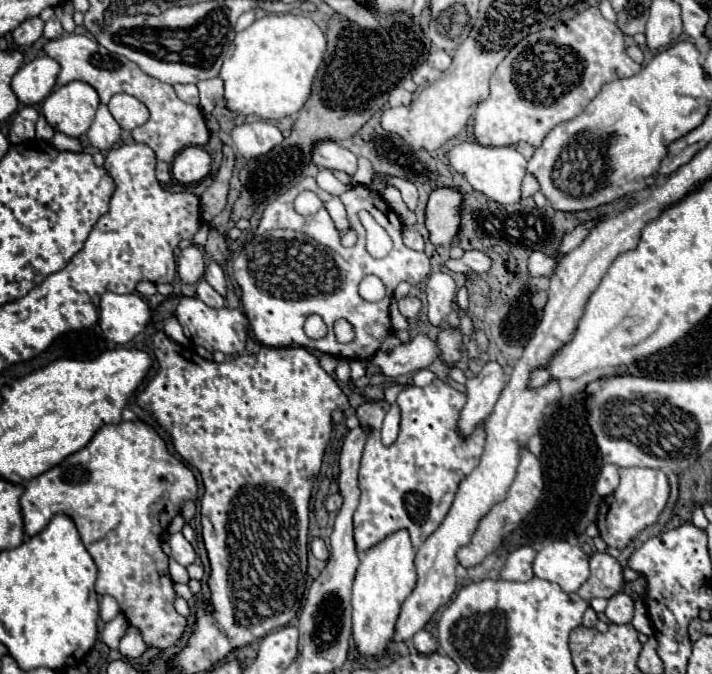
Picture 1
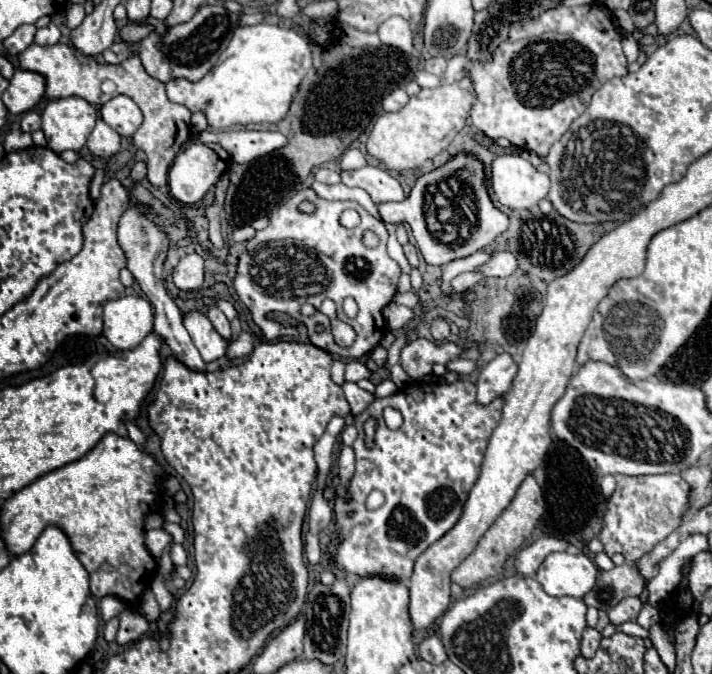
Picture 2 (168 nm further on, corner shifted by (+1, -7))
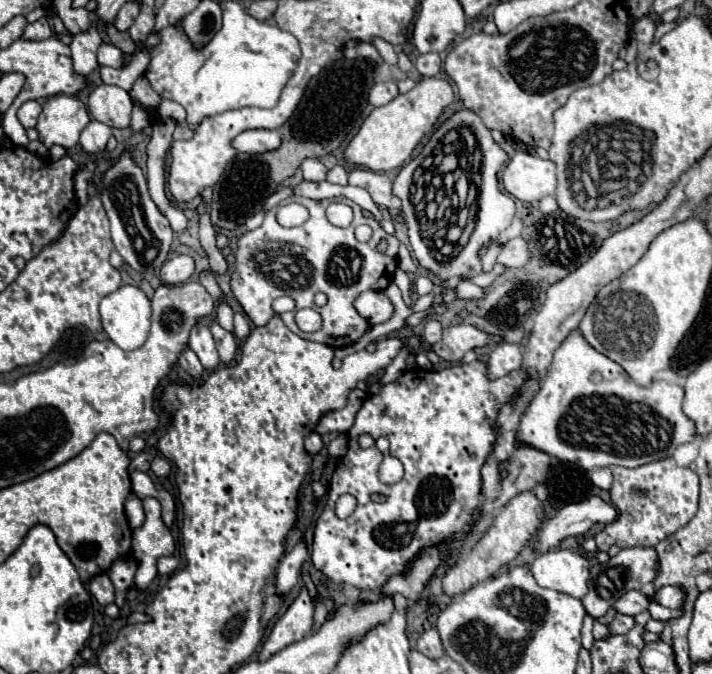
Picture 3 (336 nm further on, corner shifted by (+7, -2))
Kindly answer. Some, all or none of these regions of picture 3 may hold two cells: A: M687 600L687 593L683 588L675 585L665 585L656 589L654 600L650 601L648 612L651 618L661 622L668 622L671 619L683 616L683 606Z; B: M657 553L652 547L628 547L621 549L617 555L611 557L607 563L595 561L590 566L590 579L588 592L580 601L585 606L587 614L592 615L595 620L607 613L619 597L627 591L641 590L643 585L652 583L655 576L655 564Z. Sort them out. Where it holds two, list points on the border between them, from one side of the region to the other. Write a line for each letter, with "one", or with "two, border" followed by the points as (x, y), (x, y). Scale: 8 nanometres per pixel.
A: two, border (653, 600), (669, 608), (681, 608)
B: one

